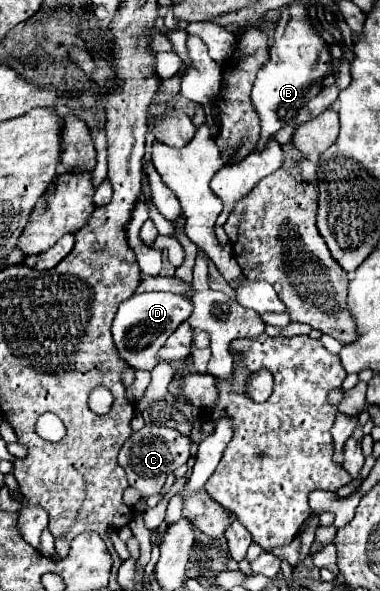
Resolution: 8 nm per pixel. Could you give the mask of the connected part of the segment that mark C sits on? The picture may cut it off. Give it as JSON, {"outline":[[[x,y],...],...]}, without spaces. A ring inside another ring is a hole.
{"outline":[[[145,425],[141,431],[135,431],[121,447],[119,465],[125,469],[129,485],[135,487],[141,493],[141,497],[151,497],[163,489],[167,477],[175,469],[187,463],[191,455],[189,449],[191,449],[191,439],[183,437],[179,431],[169,429],[169,427]]]}

